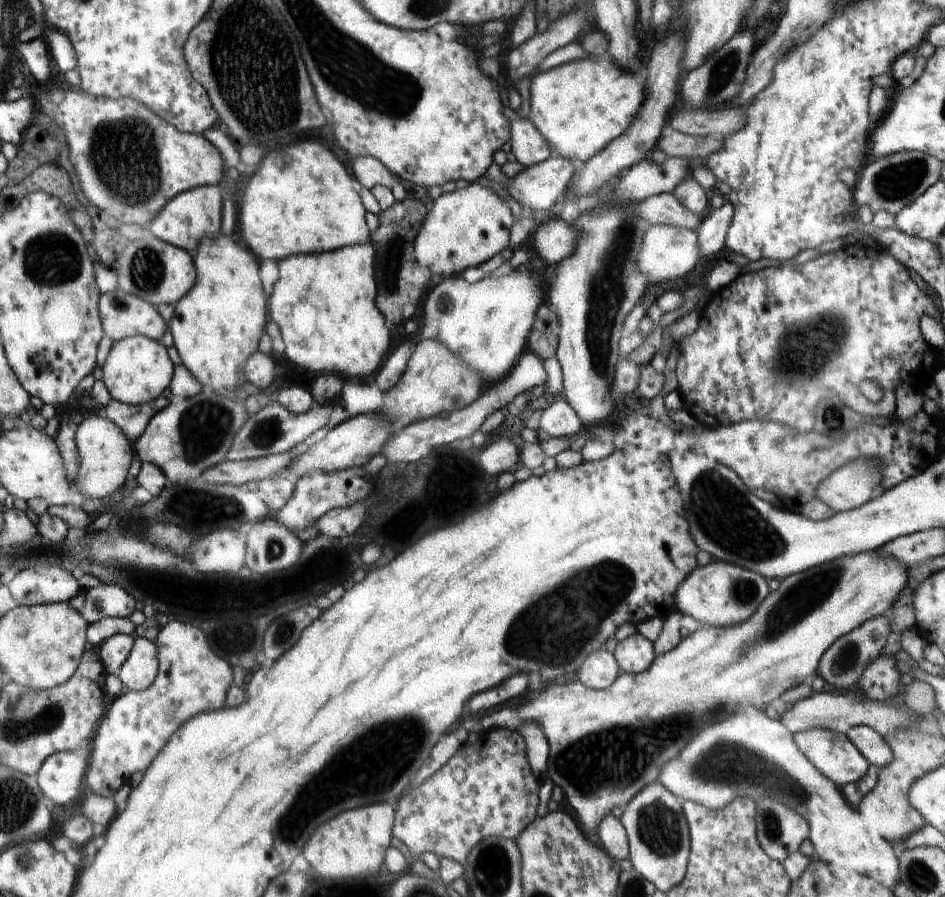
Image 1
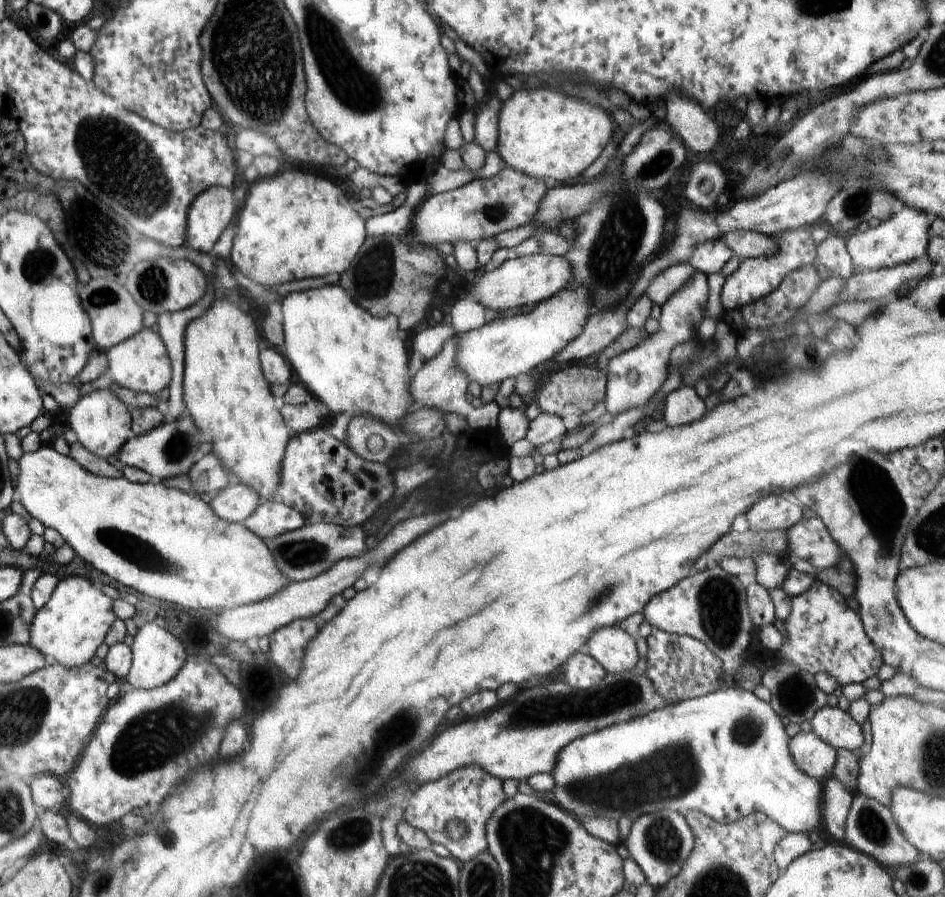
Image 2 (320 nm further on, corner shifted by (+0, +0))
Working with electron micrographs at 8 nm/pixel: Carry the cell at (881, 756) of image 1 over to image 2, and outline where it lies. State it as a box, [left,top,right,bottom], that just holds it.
[810,706,867,752]

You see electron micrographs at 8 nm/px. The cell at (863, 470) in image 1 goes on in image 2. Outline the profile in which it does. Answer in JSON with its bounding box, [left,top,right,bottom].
[746,493,804,533]

